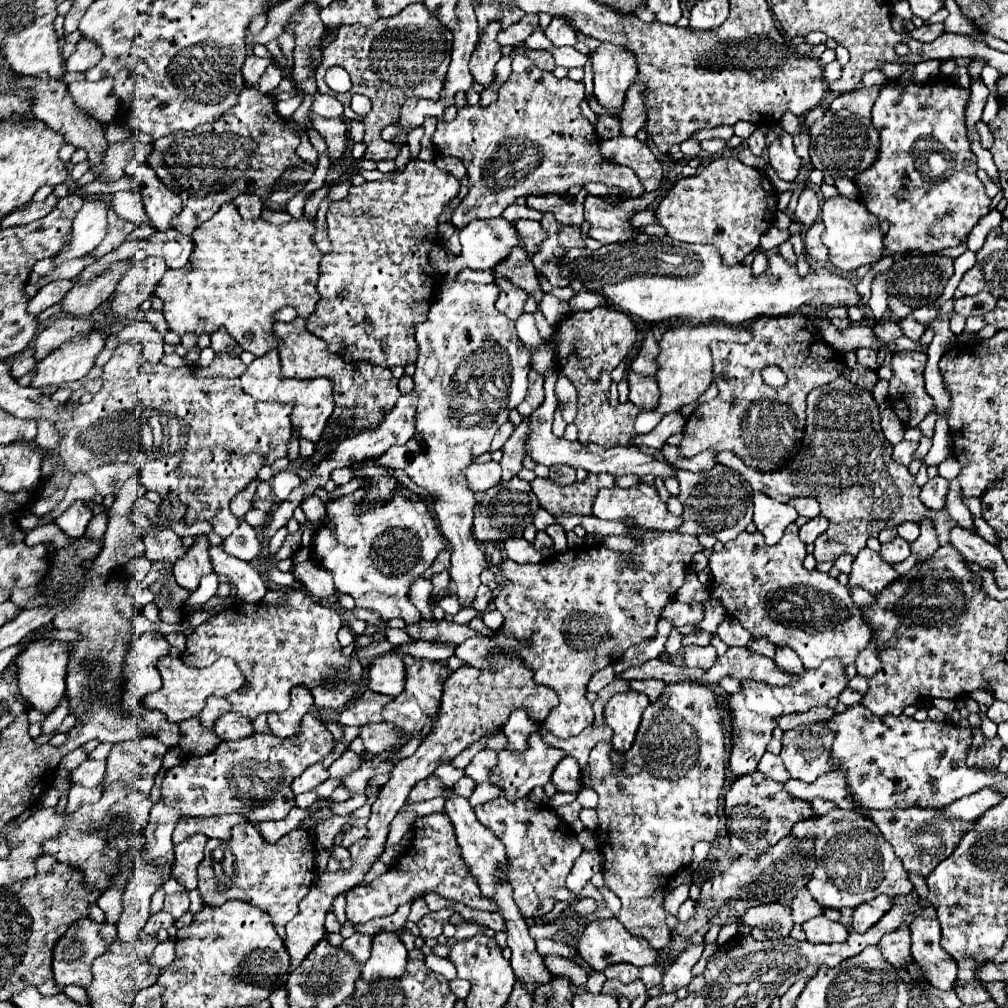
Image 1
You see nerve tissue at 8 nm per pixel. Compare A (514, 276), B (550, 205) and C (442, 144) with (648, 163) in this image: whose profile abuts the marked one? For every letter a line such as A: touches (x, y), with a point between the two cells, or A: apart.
A: apart
B: apart
C: touches (599, 152)

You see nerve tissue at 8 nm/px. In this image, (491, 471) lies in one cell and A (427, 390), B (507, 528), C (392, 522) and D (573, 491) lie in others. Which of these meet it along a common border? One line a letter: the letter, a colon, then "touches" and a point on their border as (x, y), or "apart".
A: touches (468, 480)
B: touches (488, 488)
C: apart
D: apart

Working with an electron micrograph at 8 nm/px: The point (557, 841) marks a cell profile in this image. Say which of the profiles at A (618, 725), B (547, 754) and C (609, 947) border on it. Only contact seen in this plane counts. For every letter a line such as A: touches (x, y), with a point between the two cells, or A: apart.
A: apart
B: touches (514, 801)
C: apart

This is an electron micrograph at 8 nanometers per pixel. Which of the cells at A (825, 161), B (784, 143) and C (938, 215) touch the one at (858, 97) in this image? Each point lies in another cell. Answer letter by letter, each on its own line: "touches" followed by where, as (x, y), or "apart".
A: touches (850, 111)
B: apart
C: touches (876, 97)

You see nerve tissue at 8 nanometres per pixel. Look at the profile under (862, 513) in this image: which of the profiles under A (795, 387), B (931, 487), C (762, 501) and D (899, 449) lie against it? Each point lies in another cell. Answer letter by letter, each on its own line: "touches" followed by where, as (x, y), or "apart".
A: touches (803, 429)
B: touches (924, 503)
C: touches (770, 496)
D: touches (896, 460)

